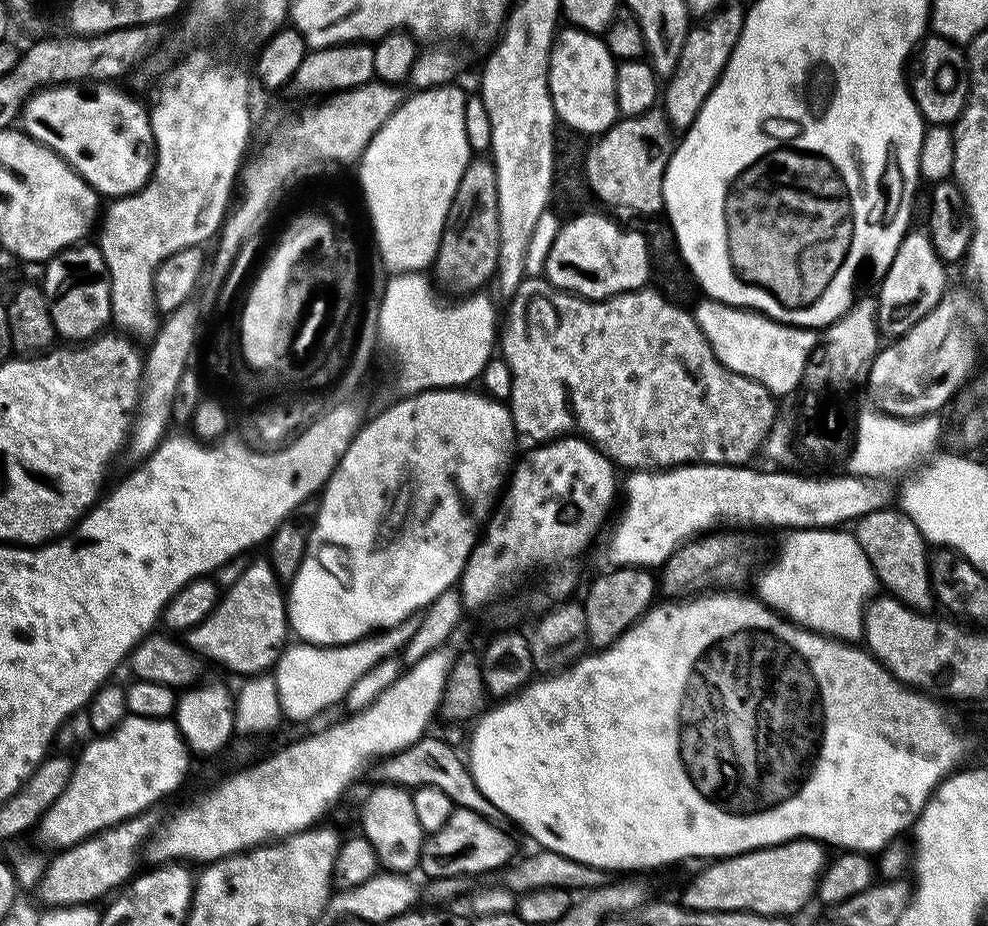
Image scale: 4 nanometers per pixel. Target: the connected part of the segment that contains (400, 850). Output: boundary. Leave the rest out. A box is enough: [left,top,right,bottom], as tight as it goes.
[359,782,426,874]

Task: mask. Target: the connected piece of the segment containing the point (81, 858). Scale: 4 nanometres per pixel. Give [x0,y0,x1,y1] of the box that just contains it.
[38,810,157,905]

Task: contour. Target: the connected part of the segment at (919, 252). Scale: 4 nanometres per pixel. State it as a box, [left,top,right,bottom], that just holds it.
[875,231,949,338]

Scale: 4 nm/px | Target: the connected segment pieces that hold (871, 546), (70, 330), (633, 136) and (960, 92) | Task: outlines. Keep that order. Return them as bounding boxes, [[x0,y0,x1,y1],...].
[[854,506,930,606],[42,242,112,342],[584,110,674,216],[910,34,970,125]]

